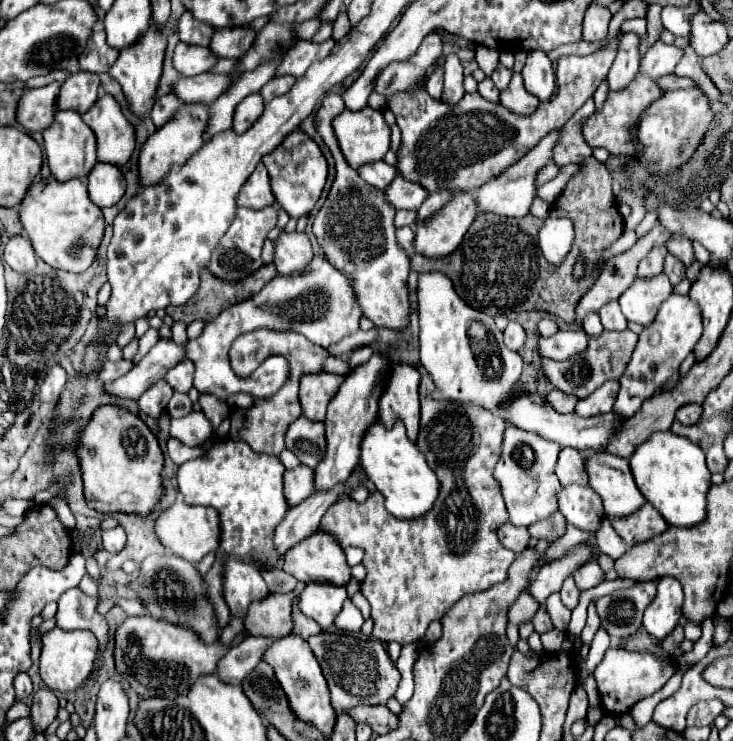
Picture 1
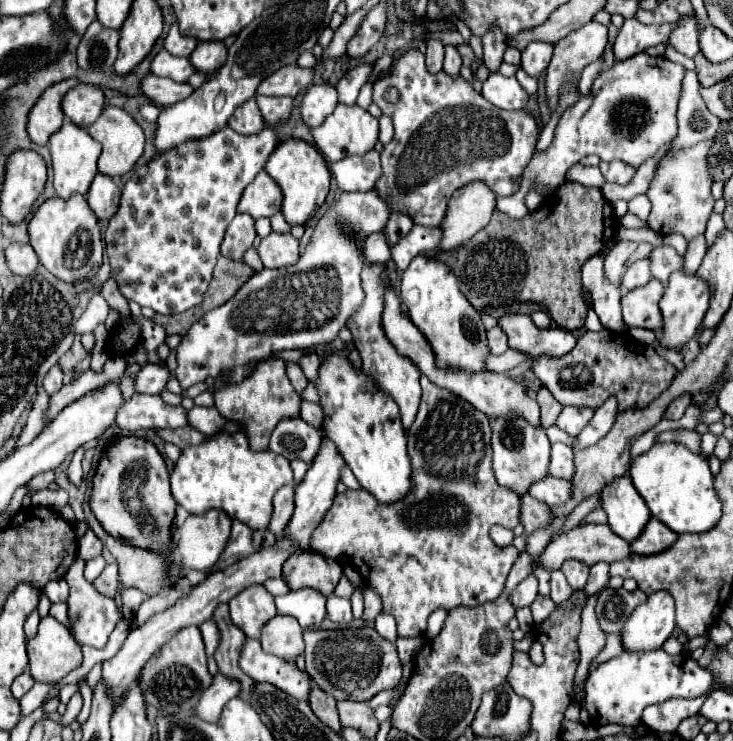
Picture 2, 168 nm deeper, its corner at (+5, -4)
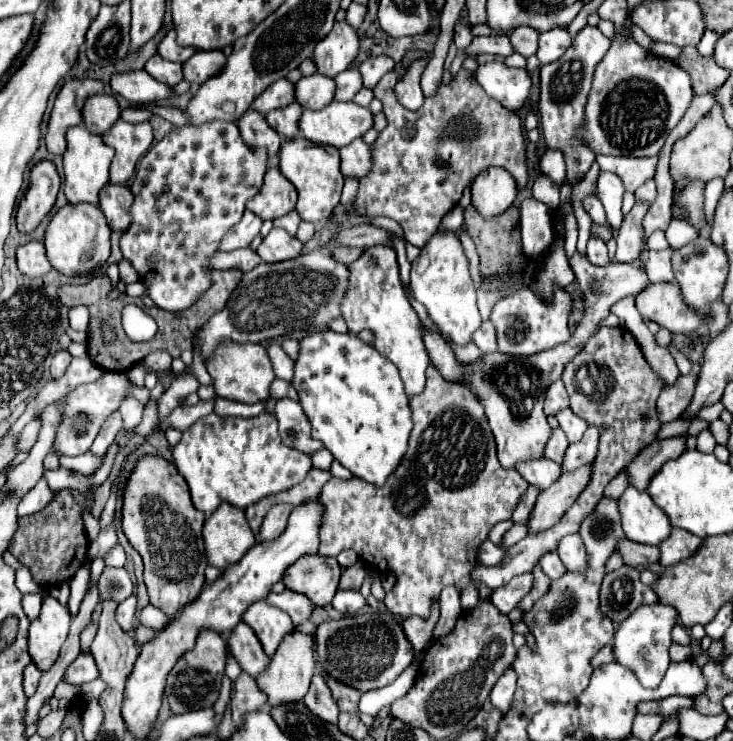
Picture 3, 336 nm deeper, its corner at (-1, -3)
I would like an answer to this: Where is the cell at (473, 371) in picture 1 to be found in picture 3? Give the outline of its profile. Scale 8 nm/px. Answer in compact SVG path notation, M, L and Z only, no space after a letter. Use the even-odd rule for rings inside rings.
M437 231L421 249L419 257L411 263L411 289L415 299L427 307L445 339L451 339L457 345L471 341L471 335L481 325L481 315L469 275L469 261L463 253L459 237L453 231Z

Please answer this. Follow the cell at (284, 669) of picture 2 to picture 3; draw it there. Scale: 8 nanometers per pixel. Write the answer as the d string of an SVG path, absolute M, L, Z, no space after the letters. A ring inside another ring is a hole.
M239 623L231 631L227 643L229 643L231 655L237 659L237 663L241 665L241 669L245 673L255 677L255 675L265 671L269 657L265 655L257 635L251 631L251 627L247 627L247 623Z

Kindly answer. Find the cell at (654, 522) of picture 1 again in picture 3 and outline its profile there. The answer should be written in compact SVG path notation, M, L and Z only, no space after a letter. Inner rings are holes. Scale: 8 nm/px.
M673 527L669 539L665 539L659 545L659 549L661 549L661 565L671 567L675 563L681 563L683 559L689 559L701 547L701 543L703 543L703 539L699 539L697 535L691 535L689 531Z

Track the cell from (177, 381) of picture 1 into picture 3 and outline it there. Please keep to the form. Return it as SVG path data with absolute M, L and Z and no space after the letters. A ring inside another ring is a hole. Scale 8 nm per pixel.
M105 371L105 375L93 383L85 383L85 385L79 385L77 389L69 391L65 397L63 397L63 419L57 427L57 435L55 435L55 441L53 441L53 447L51 451L57 453L57 455L81 455L81 453L87 453L93 439L97 437L99 433L99 427L103 425L103 421L119 409L125 393L127 393L127 387L129 387L129 379L127 379L127 373L117 373L117 371Z

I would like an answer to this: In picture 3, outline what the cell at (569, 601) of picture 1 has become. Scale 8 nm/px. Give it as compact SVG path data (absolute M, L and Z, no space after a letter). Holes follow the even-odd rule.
M555 551L543 555L539 559L539 565L543 569L543 573L549 577L549 579L559 579L563 573L565 573L565 567L563 567L563 561L559 559L559 555Z

